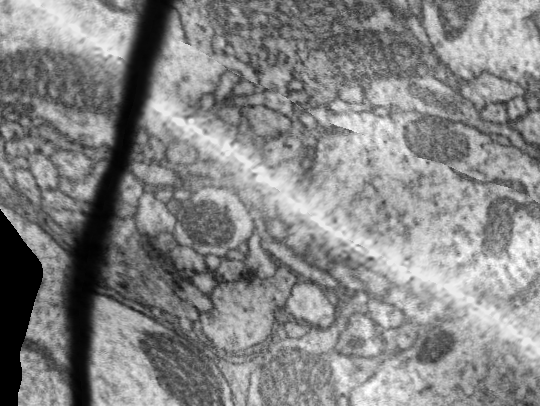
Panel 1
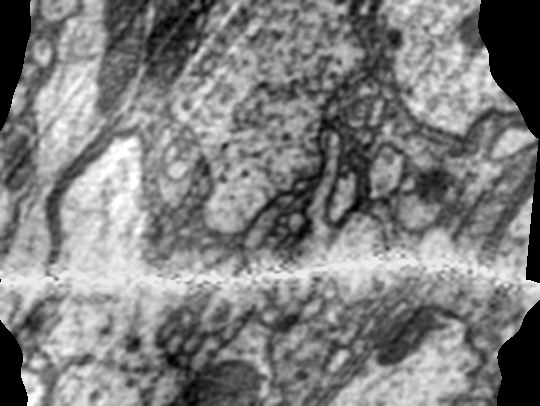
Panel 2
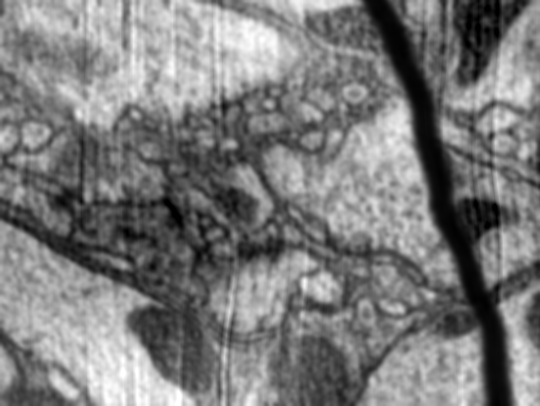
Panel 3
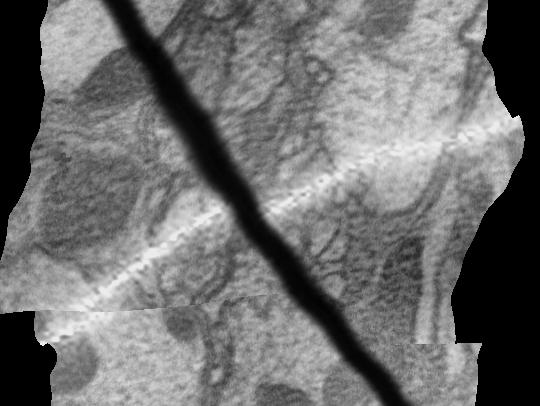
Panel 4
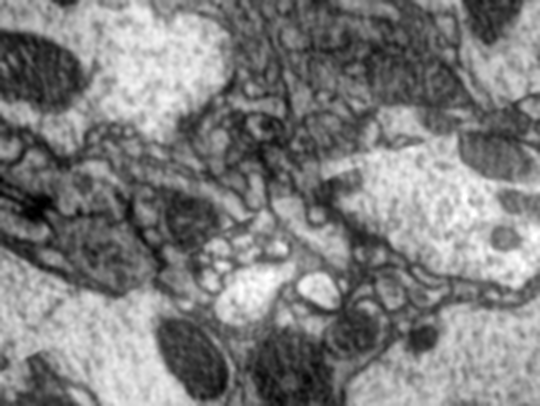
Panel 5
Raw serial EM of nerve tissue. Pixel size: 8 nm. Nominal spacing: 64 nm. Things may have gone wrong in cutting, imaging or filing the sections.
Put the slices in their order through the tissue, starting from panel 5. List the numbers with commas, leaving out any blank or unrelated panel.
5, 1, 4, 3, 2

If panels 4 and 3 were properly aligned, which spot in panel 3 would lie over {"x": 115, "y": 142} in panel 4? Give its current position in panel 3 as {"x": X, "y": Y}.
{"x": 253, "y": 366}

